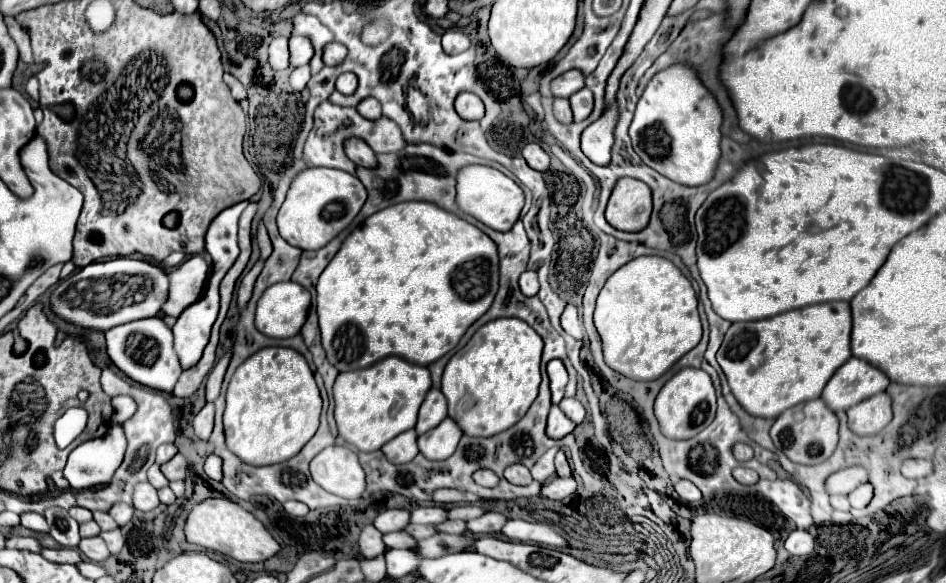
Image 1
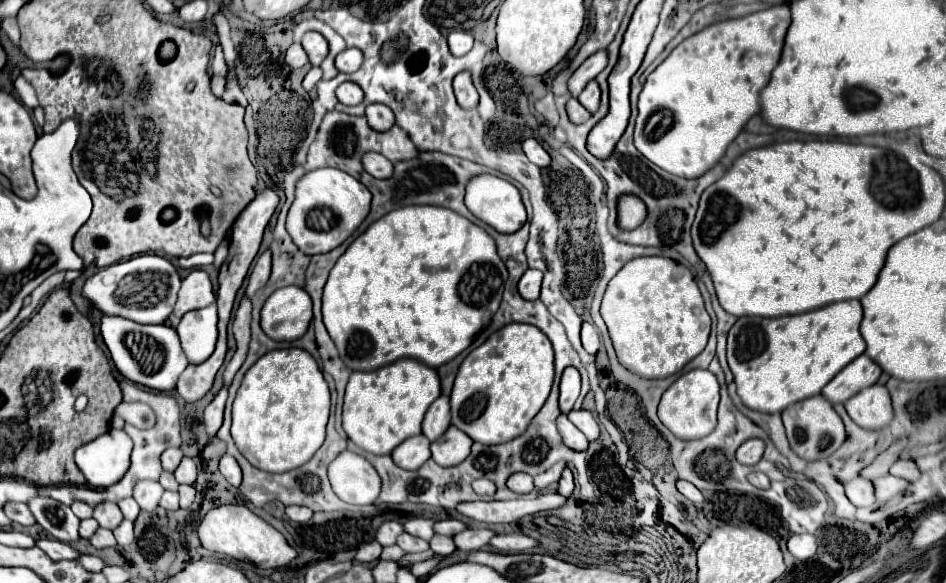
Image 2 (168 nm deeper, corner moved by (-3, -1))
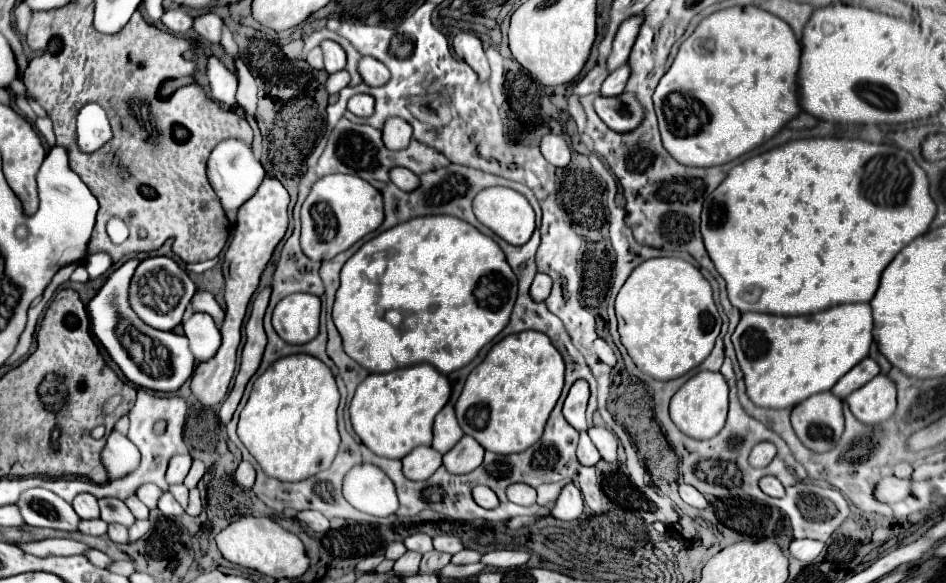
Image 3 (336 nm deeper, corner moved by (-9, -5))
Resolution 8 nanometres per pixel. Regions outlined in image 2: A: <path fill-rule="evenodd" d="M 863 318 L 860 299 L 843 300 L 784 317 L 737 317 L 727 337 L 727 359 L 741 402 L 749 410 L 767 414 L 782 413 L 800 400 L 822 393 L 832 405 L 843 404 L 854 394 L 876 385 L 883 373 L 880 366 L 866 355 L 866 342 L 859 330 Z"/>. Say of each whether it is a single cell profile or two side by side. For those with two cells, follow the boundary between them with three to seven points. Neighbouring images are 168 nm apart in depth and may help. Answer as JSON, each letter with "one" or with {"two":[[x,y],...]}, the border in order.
{"A":{"two":[[864,353],[862,352],[848,363],[821,392]]}}

